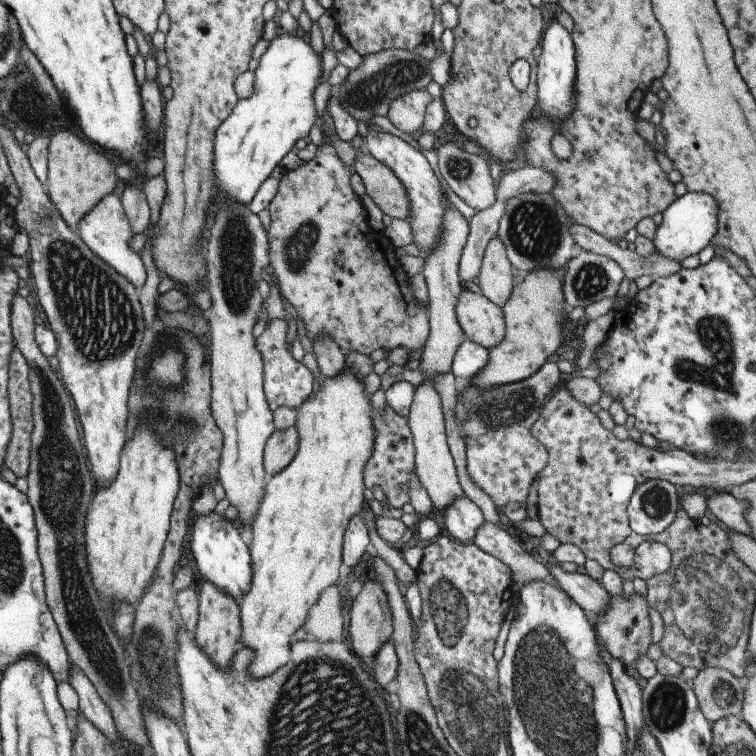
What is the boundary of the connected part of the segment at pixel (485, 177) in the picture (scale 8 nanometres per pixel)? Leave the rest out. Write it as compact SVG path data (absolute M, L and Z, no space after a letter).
M452 141L442 144L436 155L440 174L446 181L448 188L458 198L464 200L470 208L474 208L478 212L490 208L496 202L496 186L494 186L494 180L492 174L490 174L490 166L488 166L486 155L466 152Z

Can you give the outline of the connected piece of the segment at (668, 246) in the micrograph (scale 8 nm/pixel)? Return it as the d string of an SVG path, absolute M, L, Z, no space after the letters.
M688 192L676 198L662 214L662 224L656 227L656 236L653 240L656 253L680 261L698 254L708 244L711 244L712 238L718 232L716 214L718 214L718 206L714 204L714 198L710 194Z

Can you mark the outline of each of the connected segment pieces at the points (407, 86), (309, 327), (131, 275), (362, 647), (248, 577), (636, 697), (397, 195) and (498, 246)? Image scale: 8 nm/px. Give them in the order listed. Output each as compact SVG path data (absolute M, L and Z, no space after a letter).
M388 49L370 56L363 56L362 64L356 70L350 69L348 78L340 85L334 85L331 94L340 106L357 122L372 125L374 116L387 116L390 104L407 92L426 89L432 81L431 61L420 56L416 50Z
M327 110L323 118L322 146L317 148L312 160L294 170L286 170L269 205L271 223L266 229L271 274L278 278L282 296L303 319L310 340L330 336L343 352L363 355L370 355L378 348L388 351L404 348L409 355L414 350L423 350L429 334L429 305L416 300L390 239L370 227L363 202L350 186L350 170L340 160L336 148L328 144L328 138L335 137L335 126Z
M110 193L104 196L92 212L88 212L76 228L84 244L90 247L90 250L100 256L106 264L109 264L116 272L119 272L126 280L130 280L134 286L142 286L146 282L146 268L140 260L140 256L130 248L130 238L133 236L130 222L126 218L124 205L118 196Z
M370 580L364 584L361 592L353 600L352 608L350 608L349 625L348 636L350 636L350 642L352 642L352 652L364 662L364 665L370 664L394 632L388 596L386 596L380 580L377 580L377 582Z
M213 511L208 516L193 516L190 528L190 552L198 572L206 582L212 582L220 592L242 600L252 584L252 558L250 548L240 536L238 528L228 518Z
M601 648L601 657L609 666L609 673L620 702L624 722L626 722L626 734L631 746L631 744L636 744L638 734L645 724L642 714L643 690L636 679L628 675L626 666L620 660L612 658L604 648Z
M369 153L356 157L353 165L368 196L383 214L402 220L410 216L410 200L406 189L387 164L382 164Z
M498 235L486 247L478 280L480 292L502 308L510 298L516 281L512 276L506 246L500 242Z

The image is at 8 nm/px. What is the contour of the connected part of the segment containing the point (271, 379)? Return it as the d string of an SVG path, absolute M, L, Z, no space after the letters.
M273 319L266 324L264 332L256 338L256 348L264 360L264 394L268 406L275 411L279 406L299 408L300 404L312 394L314 375L300 361L297 361L287 343L287 319Z

